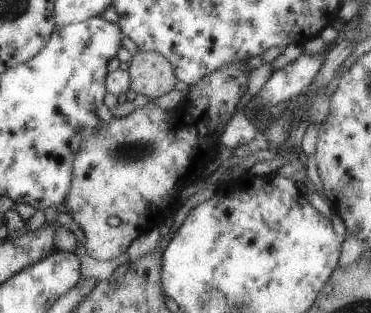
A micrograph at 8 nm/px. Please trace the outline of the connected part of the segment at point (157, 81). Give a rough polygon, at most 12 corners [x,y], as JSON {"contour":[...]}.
{"contour":[[138,50],[128,65],[131,90],[149,100],[167,94],[174,68]]}

